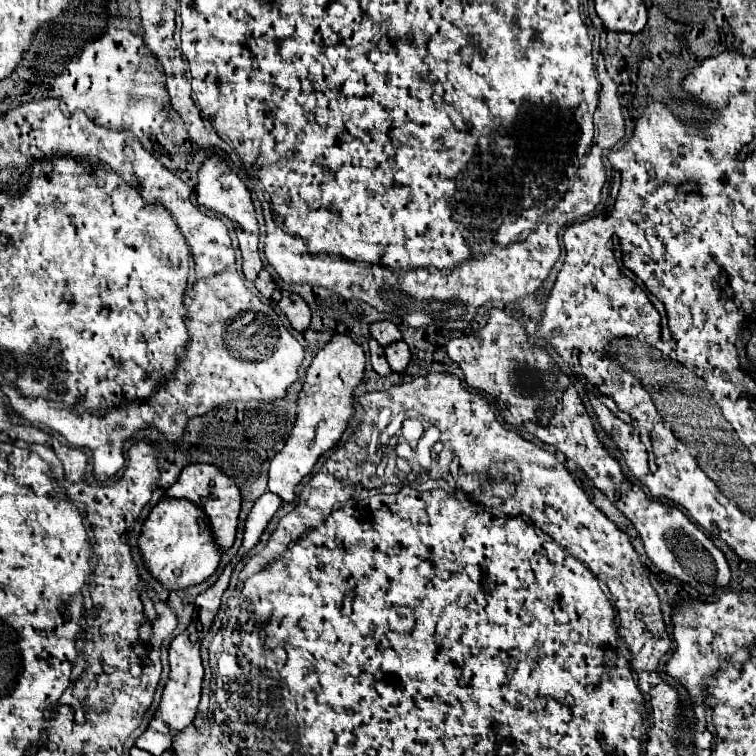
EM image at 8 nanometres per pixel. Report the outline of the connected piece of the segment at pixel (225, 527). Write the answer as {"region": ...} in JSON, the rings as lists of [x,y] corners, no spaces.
{"region":[[[208,463],[188,465],[180,473],[178,481],[164,495],[180,497],[180,499],[188,499],[188,501],[198,503],[198,507],[204,509],[204,513],[208,515],[208,519],[212,523],[212,533],[216,537],[216,543],[224,549],[232,547],[232,543],[236,539],[236,529],[238,529],[242,495],[240,495],[240,489],[236,487],[236,483],[228,475],[224,475],[224,471],[220,471],[216,465],[208,465]]]}

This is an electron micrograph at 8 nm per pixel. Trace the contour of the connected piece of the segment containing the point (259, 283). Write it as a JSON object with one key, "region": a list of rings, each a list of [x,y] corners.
{"region":[[[266,269],[260,271],[260,275],[258,275],[258,279],[256,279],[254,285],[256,285],[256,289],[258,289],[266,299],[270,299],[272,293],[274,293],[274,289],[276,289],[276,283],[272,281],[272,277],[270,277],[270,273],[268,273]]]}

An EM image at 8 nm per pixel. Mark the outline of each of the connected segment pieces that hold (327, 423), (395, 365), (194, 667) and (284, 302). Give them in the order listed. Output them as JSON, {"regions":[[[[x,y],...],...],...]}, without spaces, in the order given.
{"regions":[[[[334,335],[330,339],[328,345],[324,345],[318,355],[314,357],[312,365],[308,367],[306,379],[304,379],[304,387],[298,395],[298,417],[294,423],[294,429],[284,445],[284,449],[270,461],[270,473],[268,473],[268,491],[276,493],[282,501],[294,501],[294,489],[296,485],[302,481],[304,475],[308,475],[314,467],[314,463],[318,461],[318,457],[336,447],[342,433],[346,431],[348,421],[354,417],[354,389],[362,383],[364,377],[364,351],[358,343],[354,343],[348,335]]],[[[396,341],[386,347],[386,359],[388,359],[392,371],[396,371],[396,373],[404,373],[404,369],[410,363],[410,357],[412,357],[410,347],[404,341]]],[[[182,633],[176,639],[172,639],[172,643],[170,643],[170,677],[166,681],[162,701],[158,705],[154,719],[150,721],[148,731],[136,741],[138,749],[144,749],[152,755],[162,755],[172,745],[172,739],[194,721],[198,703],[200,703],[202,677],[204,677],[204,667],[202,667],[202,657],[200,657],[200,643],[198,641],[192,643],[188,639],[188,633]]],[[[282,291],[282,299],[278,301],[278,307],[282,309],[282,313],[288,317],[290,325],[296,331],[306,331],[310,327],[310,307],[306,305],[306,301],[296,295],[296,293],[288,293]]]]}

